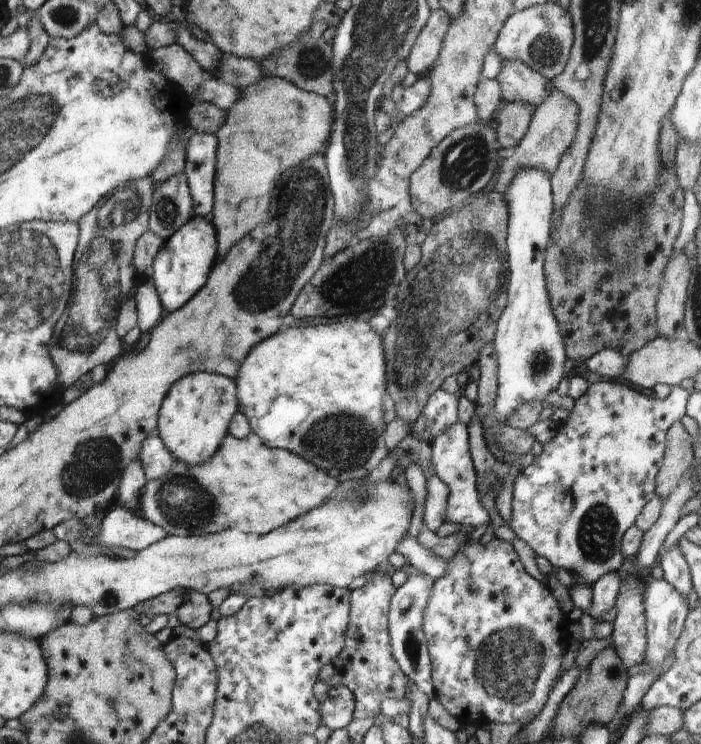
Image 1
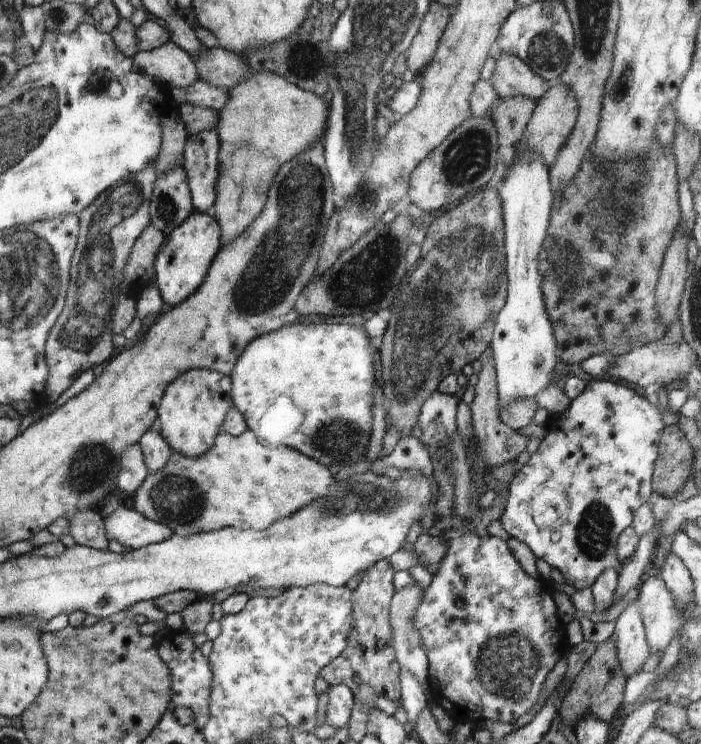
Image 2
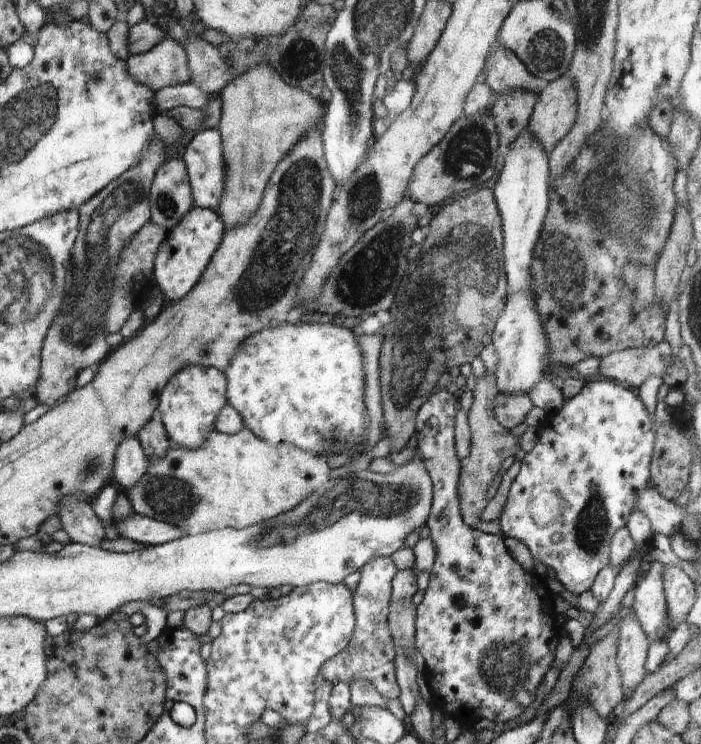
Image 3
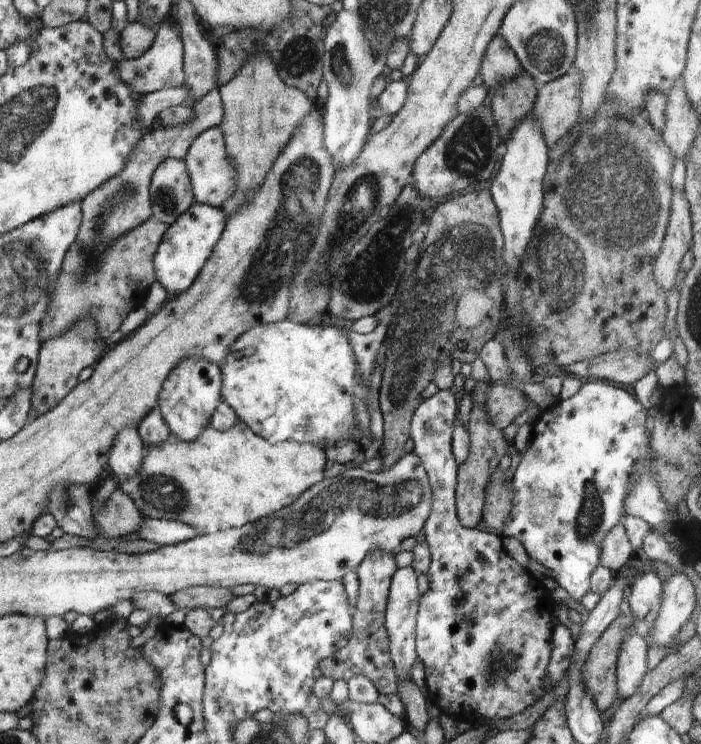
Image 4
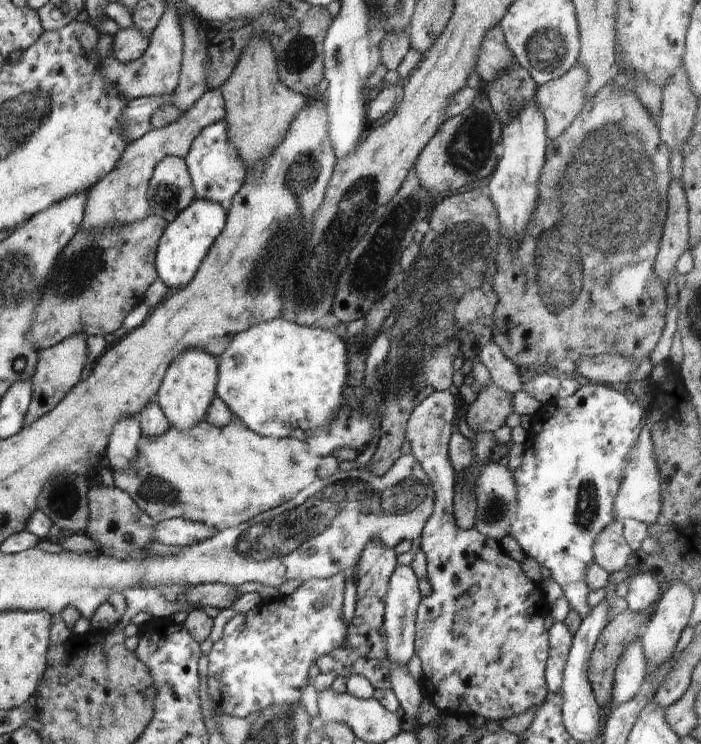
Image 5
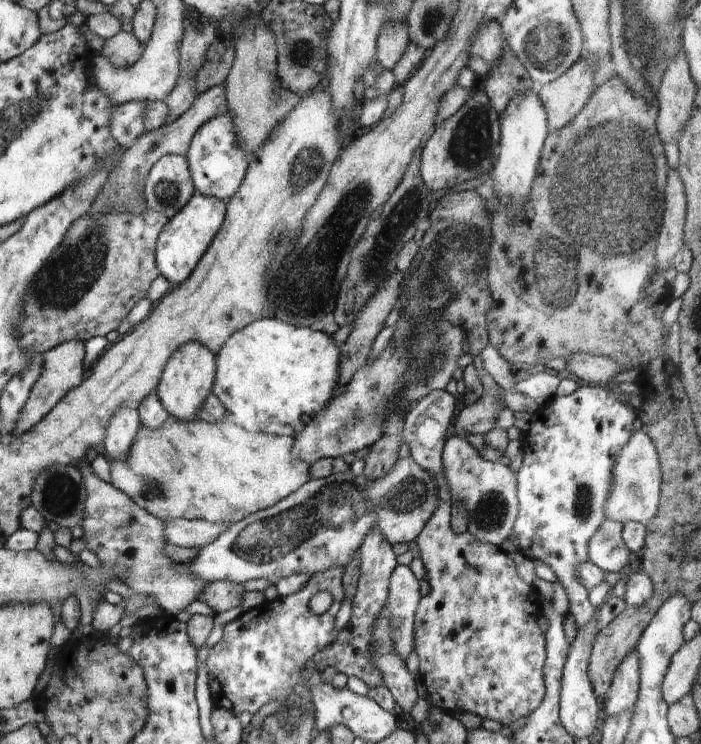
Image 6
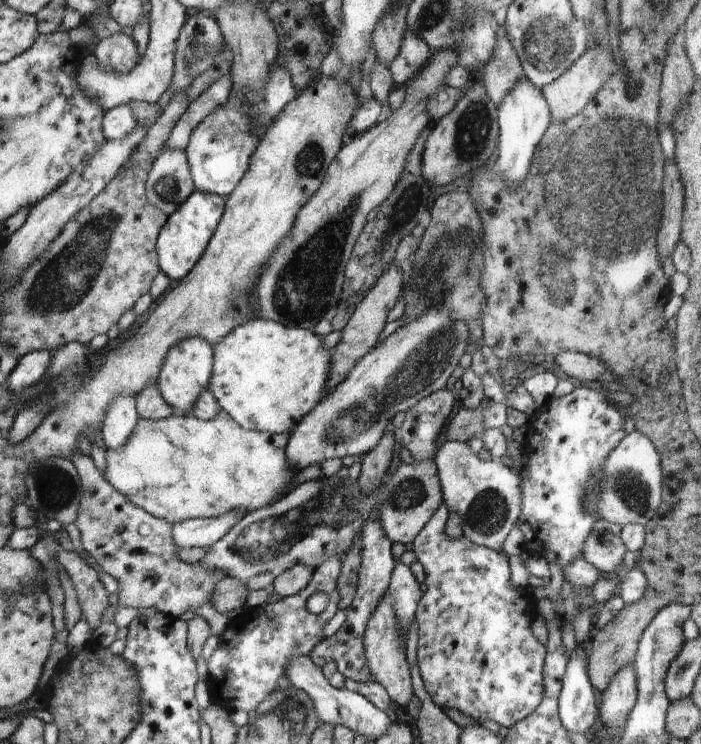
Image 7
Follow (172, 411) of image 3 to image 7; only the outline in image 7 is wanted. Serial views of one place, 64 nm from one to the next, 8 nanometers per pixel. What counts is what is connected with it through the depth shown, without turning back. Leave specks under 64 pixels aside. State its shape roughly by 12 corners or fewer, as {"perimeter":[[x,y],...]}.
{"perimeter":[[186,337],[166,354],[156,380],[179,414],[208,389],[213,348]]}

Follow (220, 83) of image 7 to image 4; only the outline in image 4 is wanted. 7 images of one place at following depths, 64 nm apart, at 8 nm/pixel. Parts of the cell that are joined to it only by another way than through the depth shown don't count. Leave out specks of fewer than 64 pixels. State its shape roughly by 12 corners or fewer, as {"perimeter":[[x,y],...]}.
{"perimeter":[[214,87],[186,124],[148,130],[81,200],[75,242],[105,250],[152,218],[152,172],[224,114]]}

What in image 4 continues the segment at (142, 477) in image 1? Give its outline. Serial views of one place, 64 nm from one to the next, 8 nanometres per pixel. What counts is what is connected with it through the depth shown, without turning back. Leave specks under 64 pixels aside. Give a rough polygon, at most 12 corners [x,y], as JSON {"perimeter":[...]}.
{"perimeter":[[137,427],[115,434],[107,460],[116,479],[139,471],[145,455]]}

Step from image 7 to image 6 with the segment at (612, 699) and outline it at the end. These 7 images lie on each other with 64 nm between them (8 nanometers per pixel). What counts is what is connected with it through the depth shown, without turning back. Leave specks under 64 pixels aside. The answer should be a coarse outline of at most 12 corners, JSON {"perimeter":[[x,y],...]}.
{"perimeter":[[635,649],[616,668],[601,703],[606,716],[635,706],[639,656]]}

